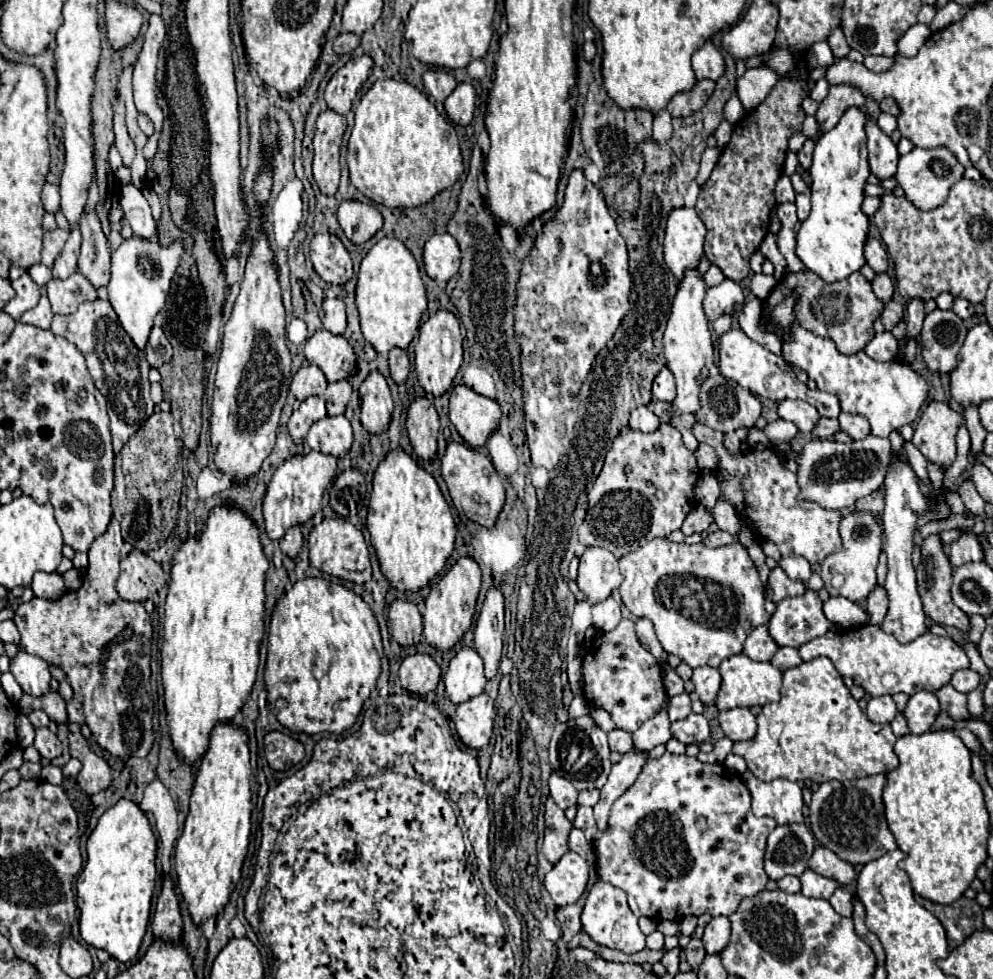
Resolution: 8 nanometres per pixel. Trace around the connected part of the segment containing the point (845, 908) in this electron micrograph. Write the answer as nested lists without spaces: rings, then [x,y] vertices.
[[[838,887],[836,893],[830,897],[830,905],[836,909],[836,913],[850,917],[852,915],[852,893],[844,887]]]

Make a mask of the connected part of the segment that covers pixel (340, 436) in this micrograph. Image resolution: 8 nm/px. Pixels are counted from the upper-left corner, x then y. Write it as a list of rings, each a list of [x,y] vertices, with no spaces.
[[[344,415],[336,417],[324,417],[318,423],[310,427],[310,433],[306,437],[306,445],[310,449],[332,455],[332,457],[344,457],[354,441],[354,433],[350,427],[350,421]]]

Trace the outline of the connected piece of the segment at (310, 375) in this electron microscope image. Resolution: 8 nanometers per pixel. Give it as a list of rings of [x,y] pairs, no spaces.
[[[304,365],[298,369],[298,373],[292,377],[292,383],[290,383],[290,393],[298,399],[298,401],[304,401],[312,395],[318,395],[322,397],[324,391],[326,391],[326,377],[324,373],[316,367],[316,365]]]

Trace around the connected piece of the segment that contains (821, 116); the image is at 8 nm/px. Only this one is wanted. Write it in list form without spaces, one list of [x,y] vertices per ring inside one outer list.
[[[834,85],[830,87],[826,99],[818,105],[818,111],[816,111],[816,121],[818,121],[818,129],[820,129],[820,135],[824,135],[826,131],[830,131],[832,127],[836,127],[836,123],[840,121],[842,113],[856,105],[856,107],[864,107],[864,95],[854,89],[854,87],[848,87],[848,85]]]

